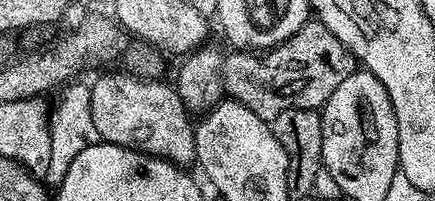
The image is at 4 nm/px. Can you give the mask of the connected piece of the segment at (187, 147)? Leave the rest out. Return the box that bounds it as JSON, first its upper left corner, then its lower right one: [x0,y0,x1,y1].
[90,72,196,167]

